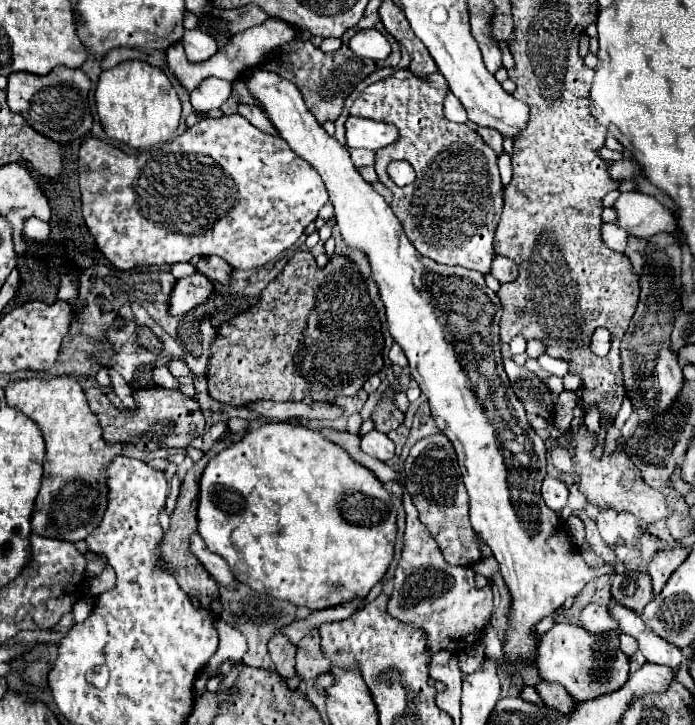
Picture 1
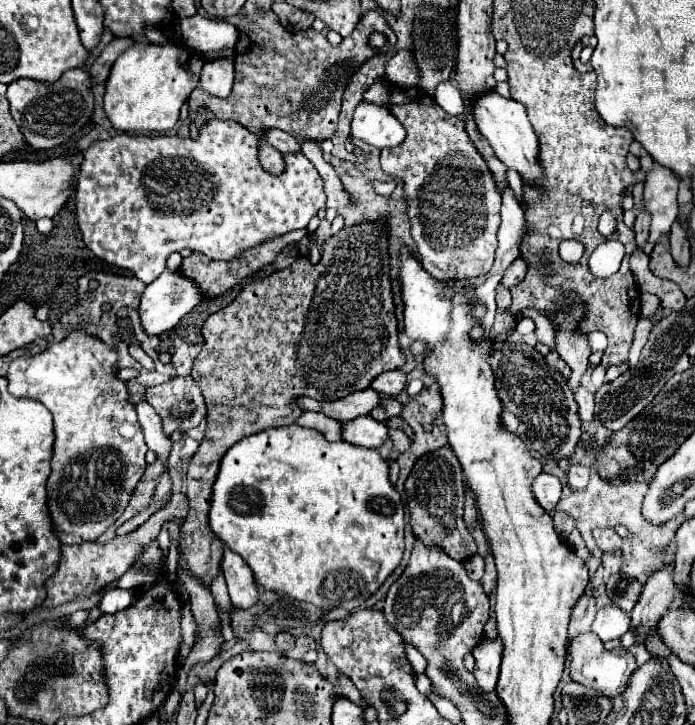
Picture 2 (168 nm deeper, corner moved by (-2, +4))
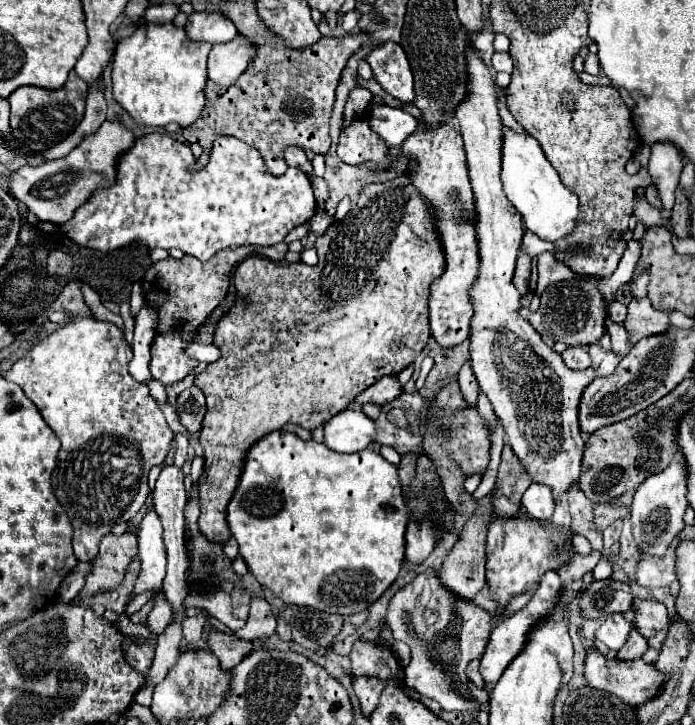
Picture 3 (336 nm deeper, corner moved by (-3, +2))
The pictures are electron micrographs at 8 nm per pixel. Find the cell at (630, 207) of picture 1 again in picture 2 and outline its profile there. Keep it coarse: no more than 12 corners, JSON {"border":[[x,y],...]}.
{"border":[[656,164],[642,208],[652,216],[648,255],[678,218],[678,178]]}

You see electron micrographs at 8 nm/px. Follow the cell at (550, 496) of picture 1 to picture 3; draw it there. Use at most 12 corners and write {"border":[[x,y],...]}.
{"border":[[531,484],[523,508],[537,520],[549,520],[555,500],[545,484]]}

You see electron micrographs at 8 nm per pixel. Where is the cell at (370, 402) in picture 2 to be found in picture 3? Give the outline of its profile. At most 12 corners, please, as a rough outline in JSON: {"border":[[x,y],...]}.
{"border":[[385,376],[351,402],[361,410],[365,402],[395,400],[403,386],[397,376]]}

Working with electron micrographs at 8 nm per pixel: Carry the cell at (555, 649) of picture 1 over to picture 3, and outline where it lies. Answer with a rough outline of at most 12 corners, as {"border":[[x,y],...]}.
{"border":[[585,658],[591,688],[629,706],[657,698],[665,674],[641,658]]}

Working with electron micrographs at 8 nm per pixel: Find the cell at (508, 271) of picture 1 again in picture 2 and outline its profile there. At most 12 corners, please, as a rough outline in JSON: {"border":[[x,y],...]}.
{"border":[[522,258],[508,266],[502,284],[510,288],[526,276],[526,262]]}

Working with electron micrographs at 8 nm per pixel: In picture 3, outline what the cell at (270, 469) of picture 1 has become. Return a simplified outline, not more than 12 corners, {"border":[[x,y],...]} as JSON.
{"border":[[279,430],[227,508],[287,604],[367,610],[395,582],[397,468]]}

